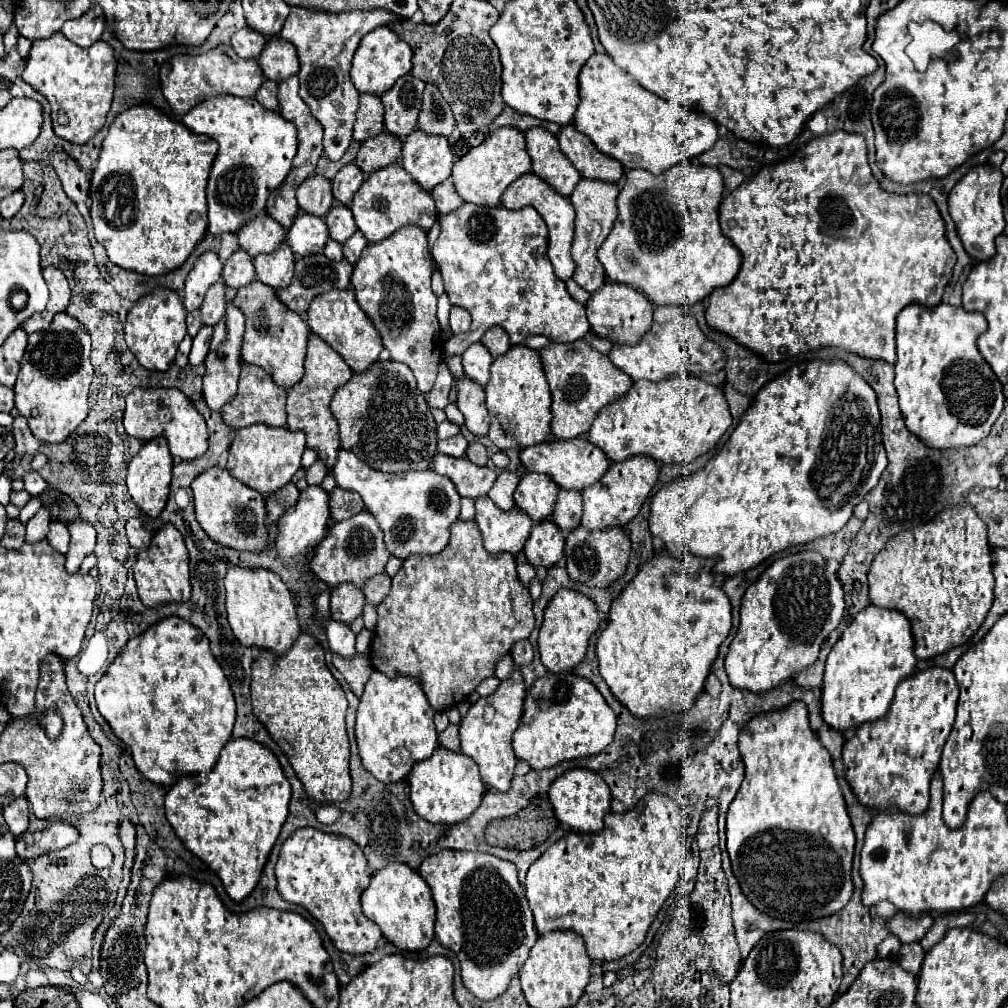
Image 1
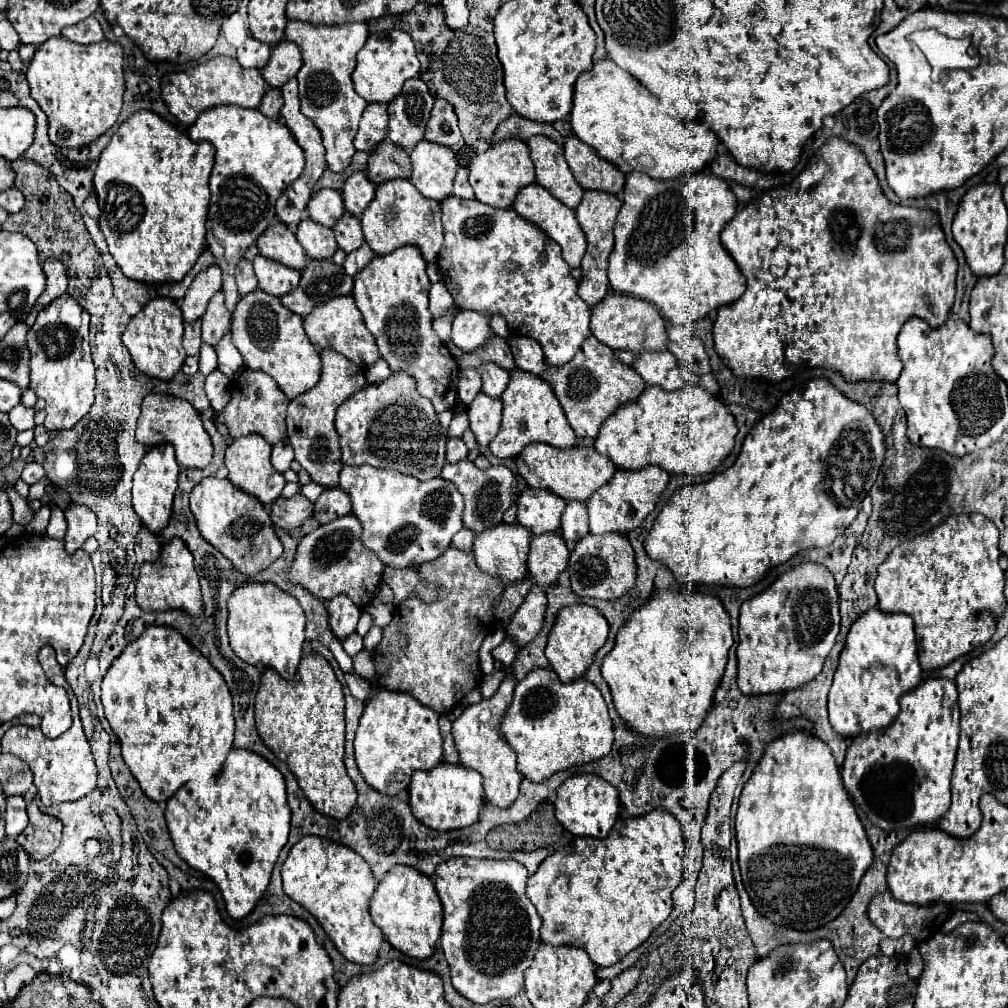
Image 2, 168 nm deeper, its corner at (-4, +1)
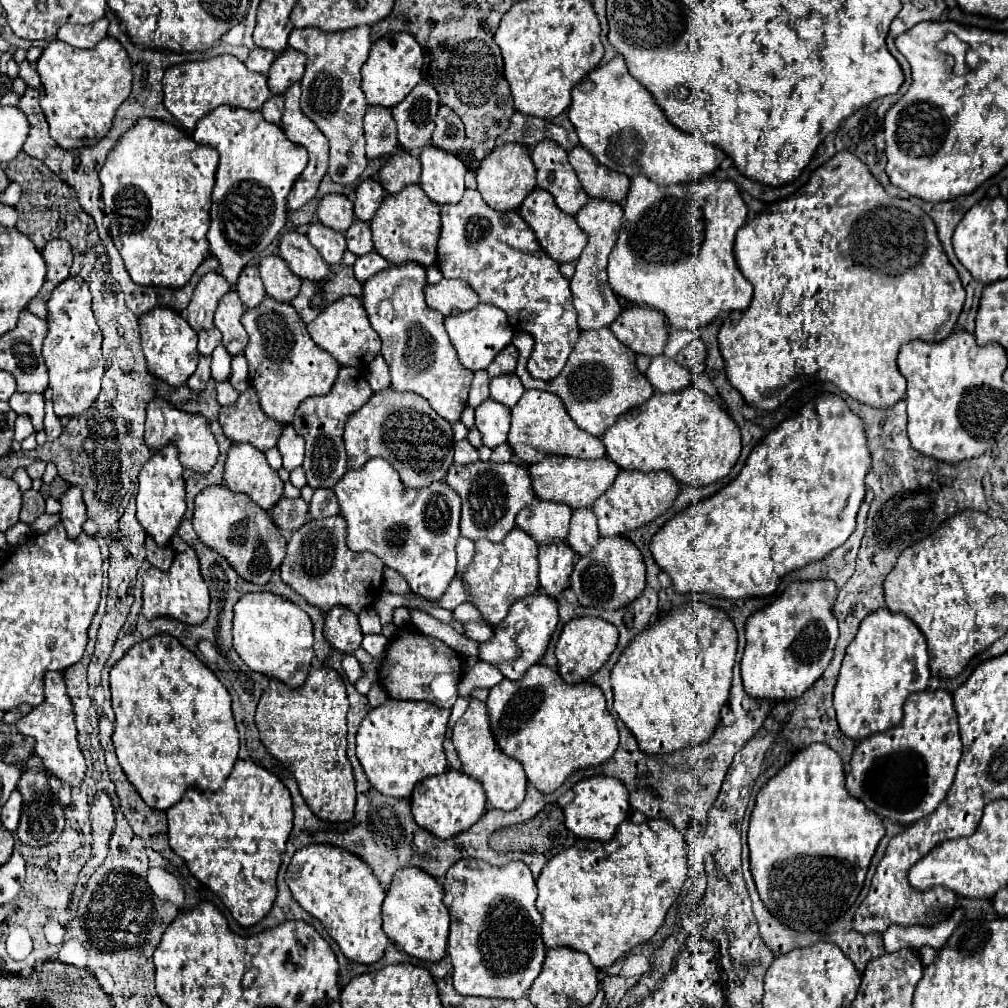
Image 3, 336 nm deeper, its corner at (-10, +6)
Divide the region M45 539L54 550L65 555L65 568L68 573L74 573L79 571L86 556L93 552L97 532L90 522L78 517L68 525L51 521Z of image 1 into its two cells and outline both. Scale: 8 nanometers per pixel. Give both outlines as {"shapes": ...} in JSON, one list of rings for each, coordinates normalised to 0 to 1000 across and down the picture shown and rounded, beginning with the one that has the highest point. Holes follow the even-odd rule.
{"shapes":[[[[73,515],[66,521],[68,541],[64,551],[64,563],[67,568],[78,566],[82,556],[90,550],[96,537],[93,522],[85,516]]],[[[51,517],[46,537],[60,550],[65,551],[68,541],[68,527],[65,520],[60,517]]]]}

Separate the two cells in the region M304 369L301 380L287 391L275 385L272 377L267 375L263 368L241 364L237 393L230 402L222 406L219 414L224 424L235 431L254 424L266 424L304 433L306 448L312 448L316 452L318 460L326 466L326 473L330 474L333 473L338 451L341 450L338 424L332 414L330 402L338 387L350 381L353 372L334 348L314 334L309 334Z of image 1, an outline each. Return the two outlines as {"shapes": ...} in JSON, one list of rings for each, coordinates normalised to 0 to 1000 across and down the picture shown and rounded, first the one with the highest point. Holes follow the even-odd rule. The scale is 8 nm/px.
{"shapes":[[[[307,331],[302,366],[302,373],[299,377],[285,388],[283,425],[289,429],[303,431],[304,444],[310,444],[313,448],[315,456],[323,462],[323,469],[327,470],[330,469],[335,447],[338,446],[335,421],[329,411],[327,399],[335,384],[347,378],[350,369],[331,345],[312,331]]],[[[239,361],[239,369],[236,375],[235,390],[228,399],[220,403],[217,411],[222,421],[233,428],[252,421],[264,421],[270,424],[284,424],[285,420],[285,387],[273,382],[270,374],[265,372],[261,365],[248,361]]]]}

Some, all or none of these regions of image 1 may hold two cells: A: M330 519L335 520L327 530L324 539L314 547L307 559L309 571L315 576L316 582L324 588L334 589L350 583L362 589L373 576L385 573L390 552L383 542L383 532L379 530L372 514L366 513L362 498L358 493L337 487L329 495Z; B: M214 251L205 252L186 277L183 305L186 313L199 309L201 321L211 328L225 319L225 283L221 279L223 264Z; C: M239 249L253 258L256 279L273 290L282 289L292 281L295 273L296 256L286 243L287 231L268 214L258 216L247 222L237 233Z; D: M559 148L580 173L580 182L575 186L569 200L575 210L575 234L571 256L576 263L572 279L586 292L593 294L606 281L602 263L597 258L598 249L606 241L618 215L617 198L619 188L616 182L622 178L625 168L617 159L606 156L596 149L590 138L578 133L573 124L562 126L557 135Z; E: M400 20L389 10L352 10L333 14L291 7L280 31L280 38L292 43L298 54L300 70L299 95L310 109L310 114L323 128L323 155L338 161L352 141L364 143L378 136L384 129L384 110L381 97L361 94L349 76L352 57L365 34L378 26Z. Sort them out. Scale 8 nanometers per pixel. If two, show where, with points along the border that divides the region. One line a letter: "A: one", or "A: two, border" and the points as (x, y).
A: two, border (364, 511), (358, 511), (346, 519), (335, 522)
B: two, border (221, 280), (216, 281), (205, 292), (199, 309)
C: two, border (285, 243), (281, 243), (272, 252), (258, 254), (253, 259)
D: two, border (581, 178), (587, 177), (589, 179), (615, 183)
E: two, border (360, 92), (358, 96), (358, 109), (352, 124), (353, 140)

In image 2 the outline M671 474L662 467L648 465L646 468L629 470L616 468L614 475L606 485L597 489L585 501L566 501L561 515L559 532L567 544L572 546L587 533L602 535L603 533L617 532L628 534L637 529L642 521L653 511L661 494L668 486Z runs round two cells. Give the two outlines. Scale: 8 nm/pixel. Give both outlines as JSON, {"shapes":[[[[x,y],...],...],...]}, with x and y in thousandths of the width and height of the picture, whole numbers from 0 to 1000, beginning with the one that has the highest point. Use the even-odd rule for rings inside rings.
{"shapes":[[[[643,461],[641,464],[632,466],[611,464],[605,477],[589,487],[582,495],[584,529],[587,531],[605,528],[623,530],[632,525],[652,501],[656,490],[663,482],[665,473],[666,470],[650,461]]],[[[562,497],[561,505],[557,511],[555,528],[565,542],[584,529],[584,516],[580,497]]]]}

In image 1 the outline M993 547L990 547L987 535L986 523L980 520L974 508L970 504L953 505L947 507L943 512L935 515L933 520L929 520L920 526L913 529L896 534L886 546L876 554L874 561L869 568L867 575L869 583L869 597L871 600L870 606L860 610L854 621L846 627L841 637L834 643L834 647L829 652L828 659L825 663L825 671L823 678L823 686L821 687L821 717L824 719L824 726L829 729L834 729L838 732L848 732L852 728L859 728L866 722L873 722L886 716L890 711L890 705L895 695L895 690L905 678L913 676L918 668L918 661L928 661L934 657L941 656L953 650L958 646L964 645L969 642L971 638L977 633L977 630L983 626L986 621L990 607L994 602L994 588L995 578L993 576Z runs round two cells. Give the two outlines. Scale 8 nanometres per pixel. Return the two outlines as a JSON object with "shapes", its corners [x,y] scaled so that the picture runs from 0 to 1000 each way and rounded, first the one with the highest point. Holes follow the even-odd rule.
{"shapes":[[[[962,500],[939,503],[936,508],[932,508],[931,511],[928,511],[926,516],[922,516],[906,525],[889,530],[889,532],[883,534],[883,537],[879,539],[879,542],[869,550],[860,570],[864,599],[866,599],[866,601],[871,601],[872,603],[890,605],[890,607],[895,607],[895,609],[901,613],[907,634],[907,649],[911,656],[921,656],[927,652],[934,651],[934,649],[938,649],[938,647],[941,647],[941,645],[945,645],[945,643],[961,637],[969,628],[969,625],[975,621],[975,617],[978,616],[980,608],[982,608],[982,602],[986,597],[987,583],[987,573],[985,571],[986,556],[984,555],[984,549],[985,543],[982,543],[980,537],[978,519],[972,516],[972,513],[968,510],[966,504],[964,504]]],[[[863,601],[853,605],[847,616],[839,622],[834,632],[827,638],[818,658],[816,681],[814,682],[814,711],[817,720],[831,726],[841,726],[859,716],[866,716],[879,710],[888,689],[888,685],[898,673],[906,671],[911,663],[907,649],[907,634],[903,616],[890,605]]]]}

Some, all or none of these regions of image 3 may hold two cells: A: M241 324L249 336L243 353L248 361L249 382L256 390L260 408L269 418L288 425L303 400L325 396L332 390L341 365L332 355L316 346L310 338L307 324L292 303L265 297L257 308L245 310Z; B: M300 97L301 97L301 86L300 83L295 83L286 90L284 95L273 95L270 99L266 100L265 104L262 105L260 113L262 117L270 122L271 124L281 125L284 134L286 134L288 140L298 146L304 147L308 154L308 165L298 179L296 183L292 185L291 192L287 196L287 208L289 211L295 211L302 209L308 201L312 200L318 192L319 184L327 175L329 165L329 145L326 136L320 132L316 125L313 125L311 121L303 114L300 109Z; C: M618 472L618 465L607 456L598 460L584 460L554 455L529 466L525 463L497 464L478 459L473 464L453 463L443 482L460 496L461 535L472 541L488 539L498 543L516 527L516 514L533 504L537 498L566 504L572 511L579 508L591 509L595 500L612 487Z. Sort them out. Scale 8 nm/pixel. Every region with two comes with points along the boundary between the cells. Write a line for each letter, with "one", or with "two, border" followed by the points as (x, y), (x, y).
A: one
B: two, border (284, 95), (284, 108), (280, 118), (281, 124)
C: two, border (528, 466), (531, 486), (537, 497)

